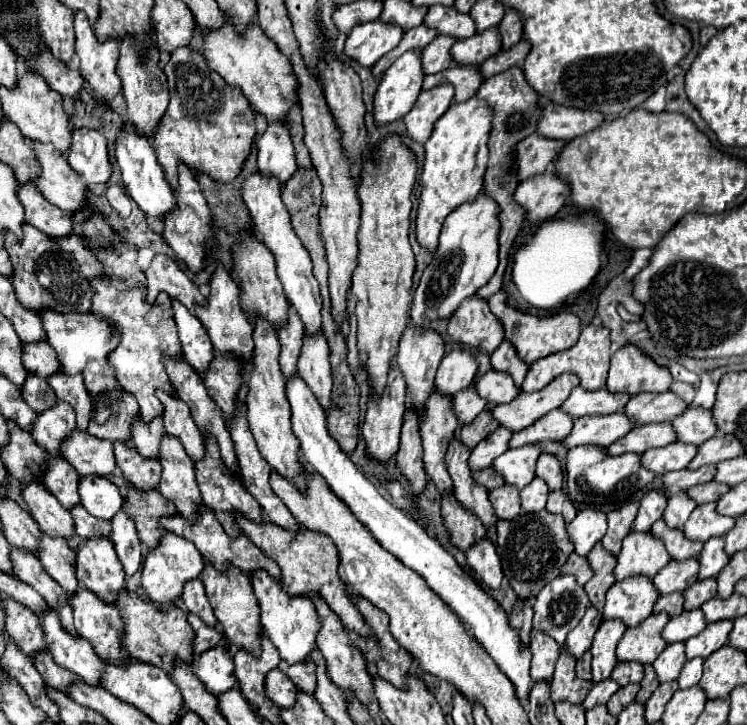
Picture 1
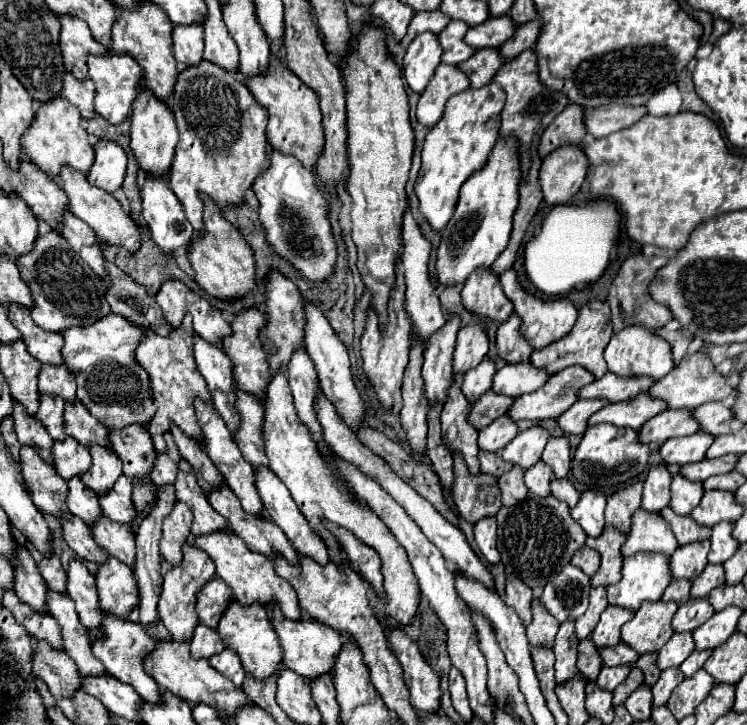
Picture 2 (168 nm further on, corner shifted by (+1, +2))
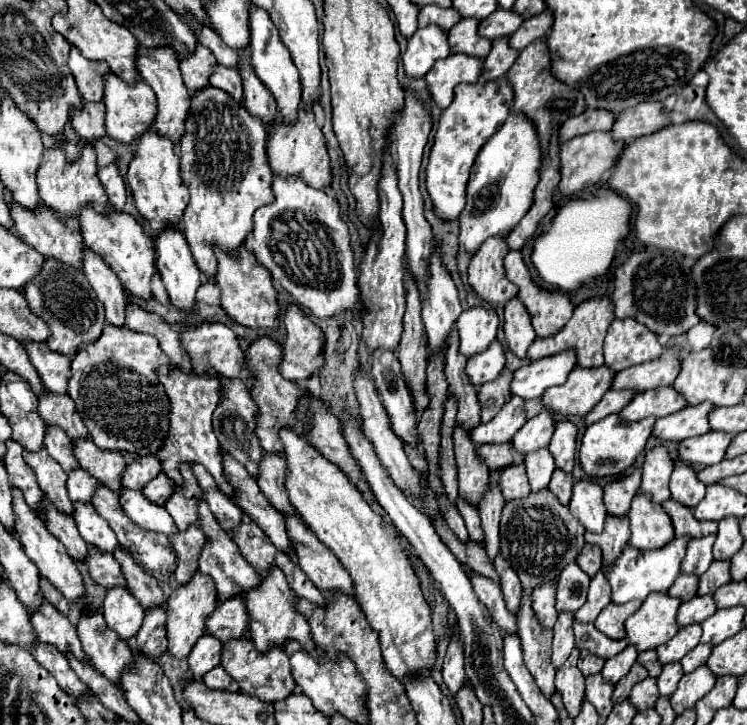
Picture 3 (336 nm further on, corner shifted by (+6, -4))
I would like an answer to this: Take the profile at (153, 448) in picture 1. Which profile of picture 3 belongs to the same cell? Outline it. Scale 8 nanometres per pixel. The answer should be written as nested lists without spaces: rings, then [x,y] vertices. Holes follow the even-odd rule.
[[[182,466],[182,476],[186,478],[184,486],[174,492],[174,498],[166,502],[166,510],[174,518],[178,530],[186,530],[192,524],[198,524],[198,502],[202,500],[202,488],[198,486],[196,476],[192,474],[190,466]]]

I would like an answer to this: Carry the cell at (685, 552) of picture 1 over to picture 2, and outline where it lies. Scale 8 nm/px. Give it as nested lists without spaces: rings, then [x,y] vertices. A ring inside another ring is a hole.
[[[663,508],[663,512],[659,512],[667,524],[671,526],[679,546],[691,544],[691,542],[701,542],[707,540],[711,536],[711,528],[697,528],[697,524],[689,518],[689,516],[675,516],[675,512],[671,512],[671,508]]]

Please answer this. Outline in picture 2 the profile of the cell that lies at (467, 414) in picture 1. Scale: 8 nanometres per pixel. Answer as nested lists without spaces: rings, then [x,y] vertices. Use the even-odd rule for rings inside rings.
[[[485,358],[477,368],[473,368],[471,372],[467,372],[463,376],[463,382],[461,382],[461,392],[465,394],[465,398],[475,404],[479,400],[479,396],[483,392],[487,392],[491,388],[491,378],[495,374],[495,362]]]

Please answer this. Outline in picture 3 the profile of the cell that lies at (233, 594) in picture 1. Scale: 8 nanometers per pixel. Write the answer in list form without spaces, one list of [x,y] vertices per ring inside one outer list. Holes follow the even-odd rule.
[[[252,640],[226,642],[224,648],[222,648],[222,666],[240,684],[242,694],[260,698],[262,702],[284,700],[296,688],[296,682],[294,682],[292,672],[290,672],[288,656],[286,656],[286,652],[282,648],[272,648],[268,654],[260,654],[258,650],[254,650]]]

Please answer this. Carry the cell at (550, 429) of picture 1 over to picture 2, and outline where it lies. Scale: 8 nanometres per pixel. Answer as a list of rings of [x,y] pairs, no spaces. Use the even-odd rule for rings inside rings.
[[[581,400],[581,402],[575,402],[569,410],[565,410],[557,418],[557,426],[565,434],[583,434],[585,428],[587,428],[587,416],[591,416],[599,408],[603,408],[603,400]]]

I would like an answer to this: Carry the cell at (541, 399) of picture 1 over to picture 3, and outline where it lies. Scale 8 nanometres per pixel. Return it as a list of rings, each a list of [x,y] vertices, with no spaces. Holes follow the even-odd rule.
[[[606,364],[598,368],[574,368],[570,378],[562,386],[552,386],[544,392],[542,400],[546,408],[566,414],[566,416],[584,416],[588,414],[602,396],[612,388],[616,372]]]

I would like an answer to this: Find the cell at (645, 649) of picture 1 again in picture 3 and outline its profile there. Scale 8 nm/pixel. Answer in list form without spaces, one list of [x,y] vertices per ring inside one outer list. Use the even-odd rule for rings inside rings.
[[[668,592],[650,594],[636,614],[626,620],[628,642],[636,646],[636,650],[644,652],[650,648],[658,648],[668,642],[678,630],[676,612],[682,604],[680,598],[672,598]]]

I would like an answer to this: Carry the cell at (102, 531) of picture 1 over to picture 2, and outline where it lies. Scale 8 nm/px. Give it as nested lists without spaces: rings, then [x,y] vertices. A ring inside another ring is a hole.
[[[101,516],[97,522],[91,524],[93,538],[99,548],[109,552],[111,556],[123,560],[127,566],[133,568],[135,564],[135,534],[131,532],[129,524],[111,522]]]

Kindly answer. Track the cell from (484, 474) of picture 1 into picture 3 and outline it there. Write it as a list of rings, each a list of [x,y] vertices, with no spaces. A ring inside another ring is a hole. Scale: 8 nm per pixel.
[[[506,442],[506,444],[482,444],[482,446],[478,446],[478,454],[484,458],[484,462],[488,464],[490,470],[502,470],[506,466],[514,466],[514,464],[524,462],[524,454],[514,450],[510,442]]]

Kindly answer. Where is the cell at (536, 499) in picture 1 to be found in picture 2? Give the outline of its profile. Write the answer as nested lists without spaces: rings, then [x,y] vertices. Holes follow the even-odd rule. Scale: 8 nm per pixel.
[[[541,460],[529,468],[525,472],[525,484],[527,484],[527,490],[533,494],[533,496],[539,496],[539,498],[547,498],[551,492],[549,492],[549,484],[551,484],[551,478],[553,478],[553,472],[551,468],[547,468],[547,464],[543,464]]]

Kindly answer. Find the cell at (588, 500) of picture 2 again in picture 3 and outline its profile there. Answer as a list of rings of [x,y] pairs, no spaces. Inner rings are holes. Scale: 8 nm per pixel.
[[[576,480],[568,508],[586,526],[586,530],[600,532],[604,528],[606,508],[602,502],[600,484],[590,482],[590,480]]]

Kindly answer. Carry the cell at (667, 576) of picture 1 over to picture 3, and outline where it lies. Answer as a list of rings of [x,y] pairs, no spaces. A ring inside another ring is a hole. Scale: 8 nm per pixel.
[[[716,534],[704,536],[704,538],[692,538],[686,550],[686,556],[682,560],[682,572],[684,574],[698,574],[702,576],[708,566],[712,564],[712,546],[714,546]]]

